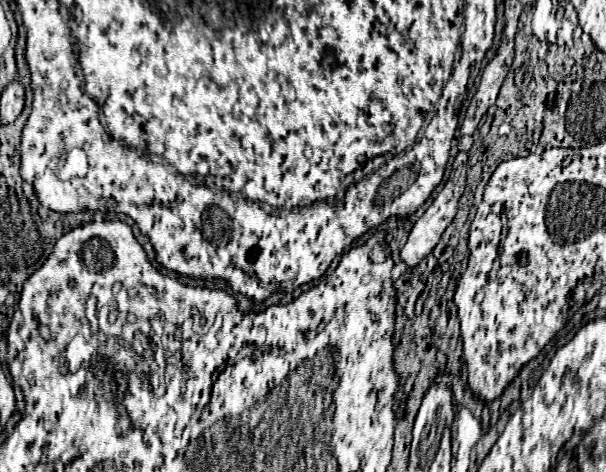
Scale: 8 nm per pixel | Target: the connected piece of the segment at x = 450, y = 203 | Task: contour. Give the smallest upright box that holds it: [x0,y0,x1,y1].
[400,152,468,269]

